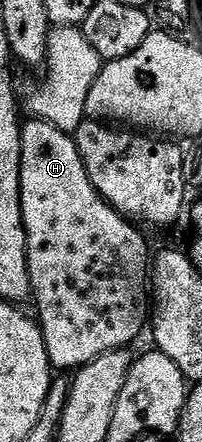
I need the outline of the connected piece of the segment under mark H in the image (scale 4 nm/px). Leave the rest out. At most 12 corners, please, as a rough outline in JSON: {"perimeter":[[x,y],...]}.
{"perimeter":[[22,122],[21,207],[51,366],[149,321],[147,241],[74,136]]}

